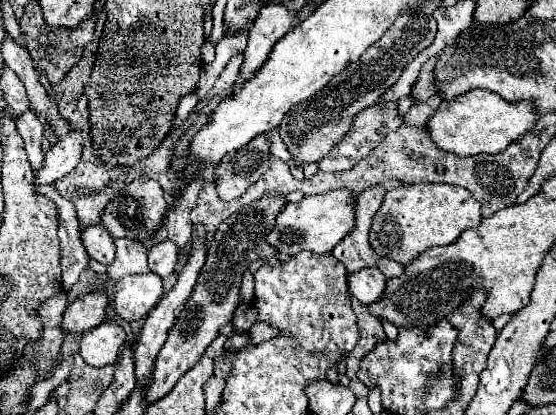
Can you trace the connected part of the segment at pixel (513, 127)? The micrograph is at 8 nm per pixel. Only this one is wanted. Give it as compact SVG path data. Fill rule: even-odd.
M472 89L452 101L442 101L428 119L426 131L438 149L450 151L458 157L472 157L478 153L498 153L506 149L510 141L516 141L522 133L528 133L536 119L538 113L530 101L520 101L514 105L492 91Z

